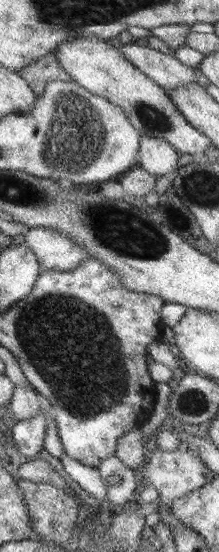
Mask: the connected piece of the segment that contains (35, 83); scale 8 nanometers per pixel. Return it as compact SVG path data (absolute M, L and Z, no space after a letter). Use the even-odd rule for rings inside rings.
M52 52L40 57L35 63L20 69L19 73L28 82L30 89L34 91L36 96L44 93L44 87L51 80L73 81L70 75L60 66L58 59Z

